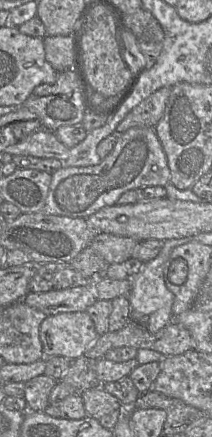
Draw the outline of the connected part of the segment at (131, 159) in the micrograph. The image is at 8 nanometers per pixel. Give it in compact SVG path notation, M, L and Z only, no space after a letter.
M133 127L118 135L115 147L94 166L63 166L52 174L46 205L39 213L71 218L84 218L105 206L117 204L126 191L170 183L170 167L155 128Z

